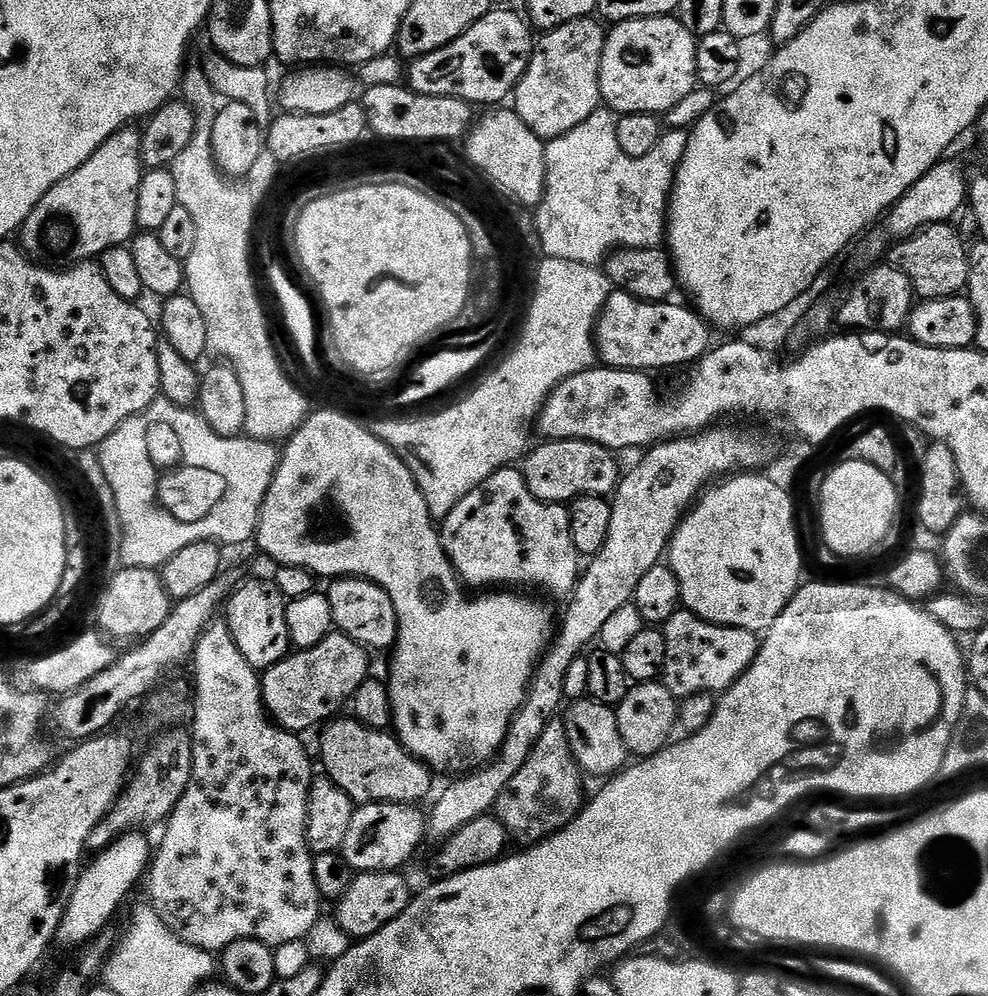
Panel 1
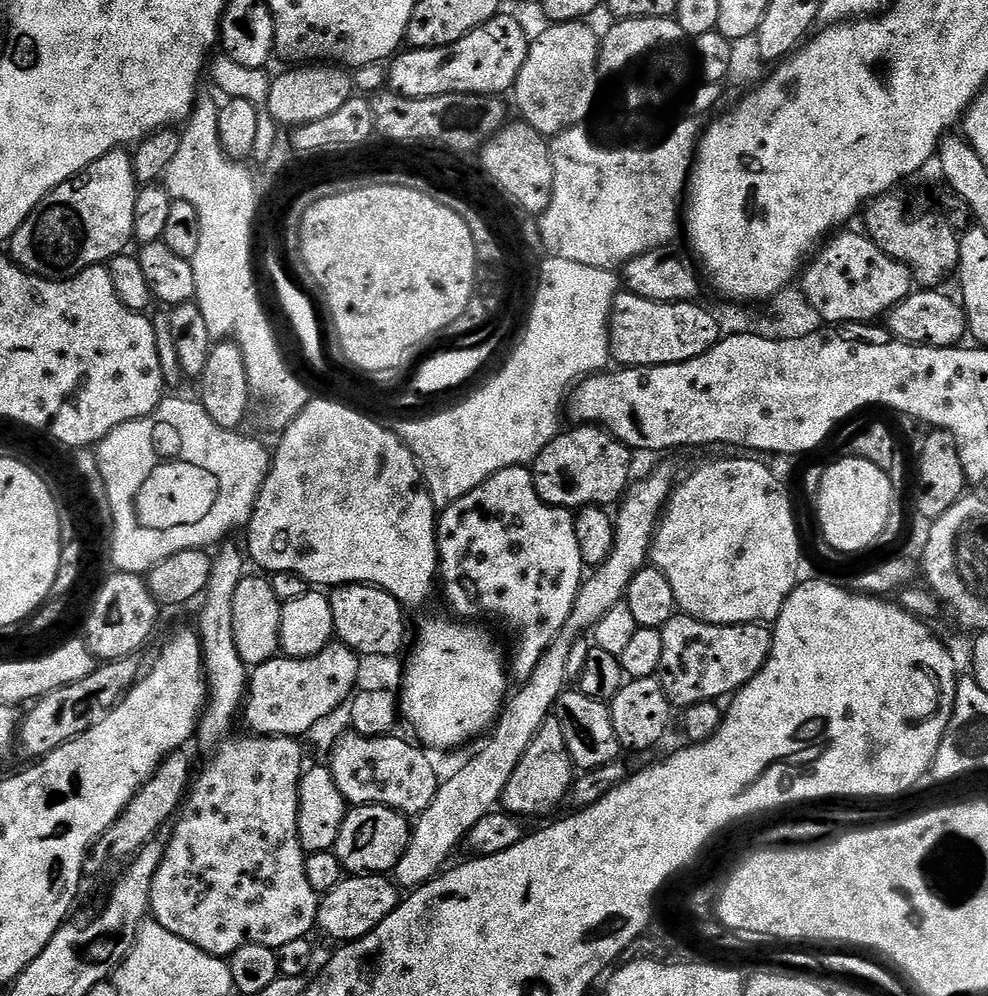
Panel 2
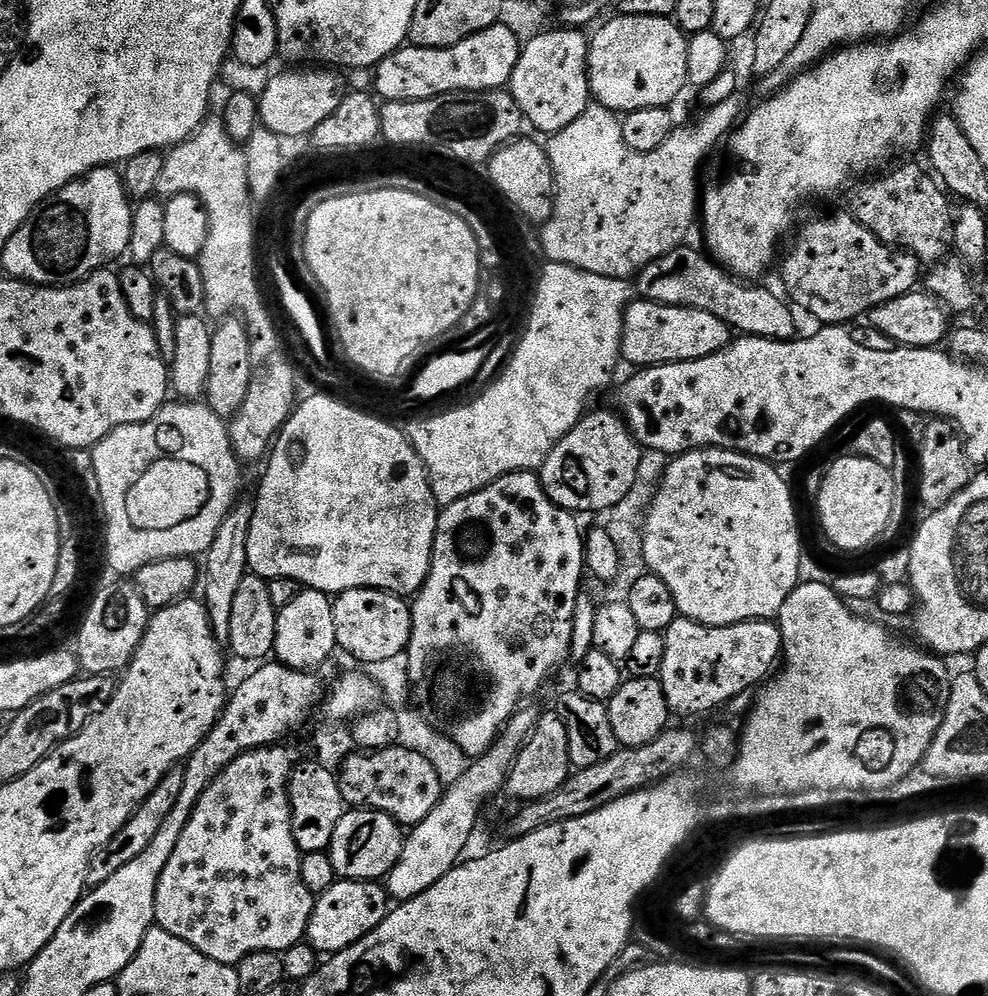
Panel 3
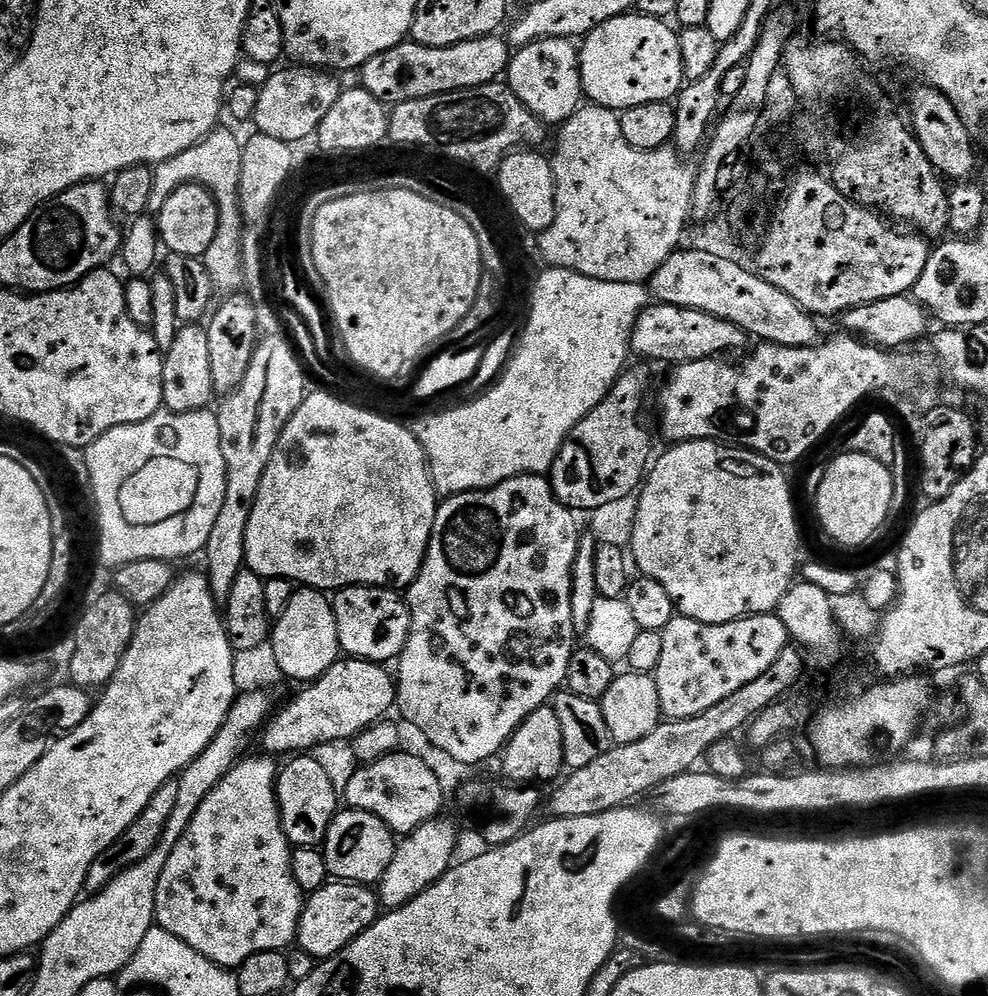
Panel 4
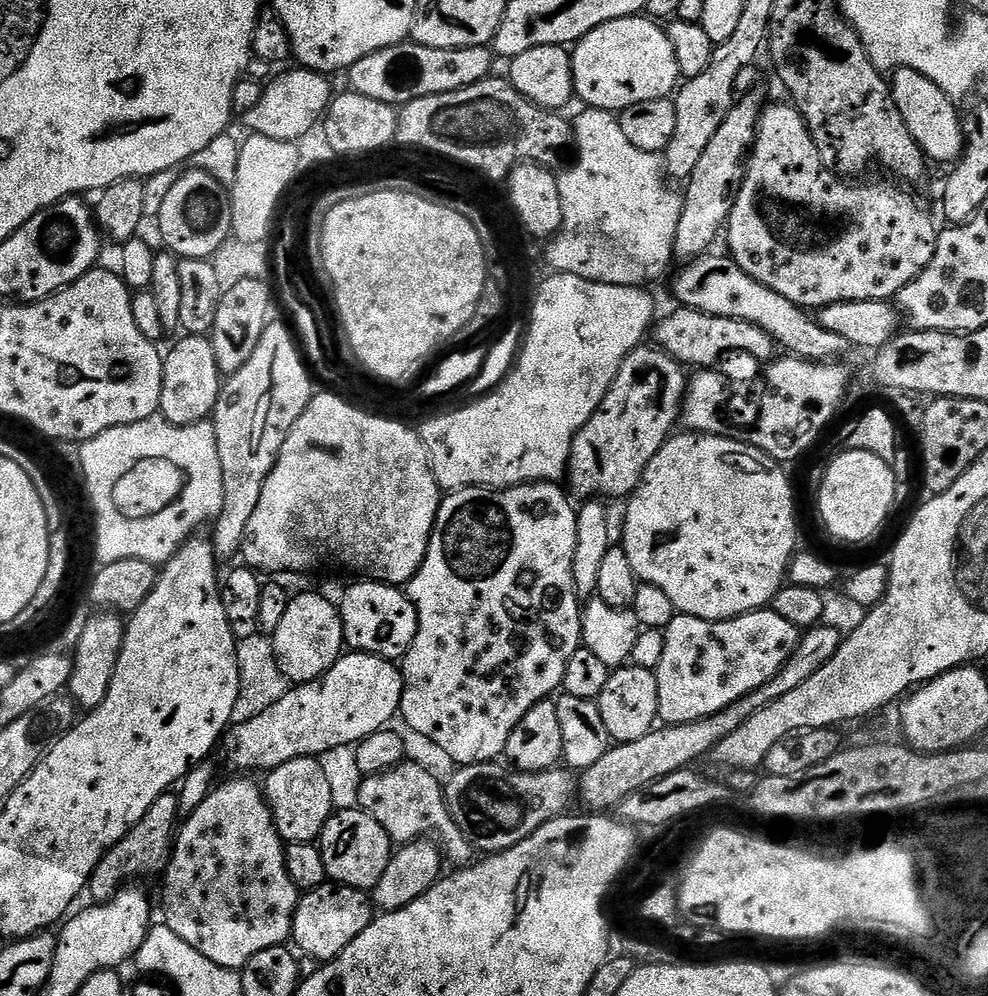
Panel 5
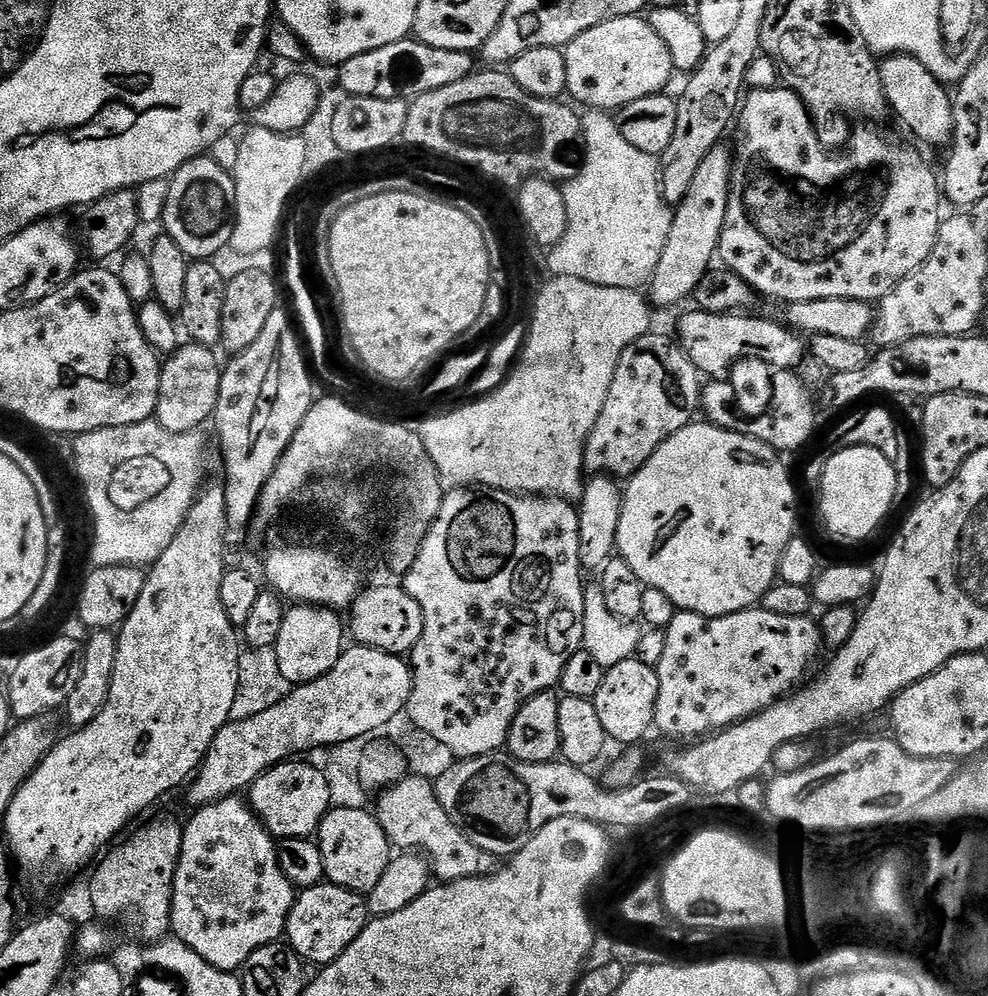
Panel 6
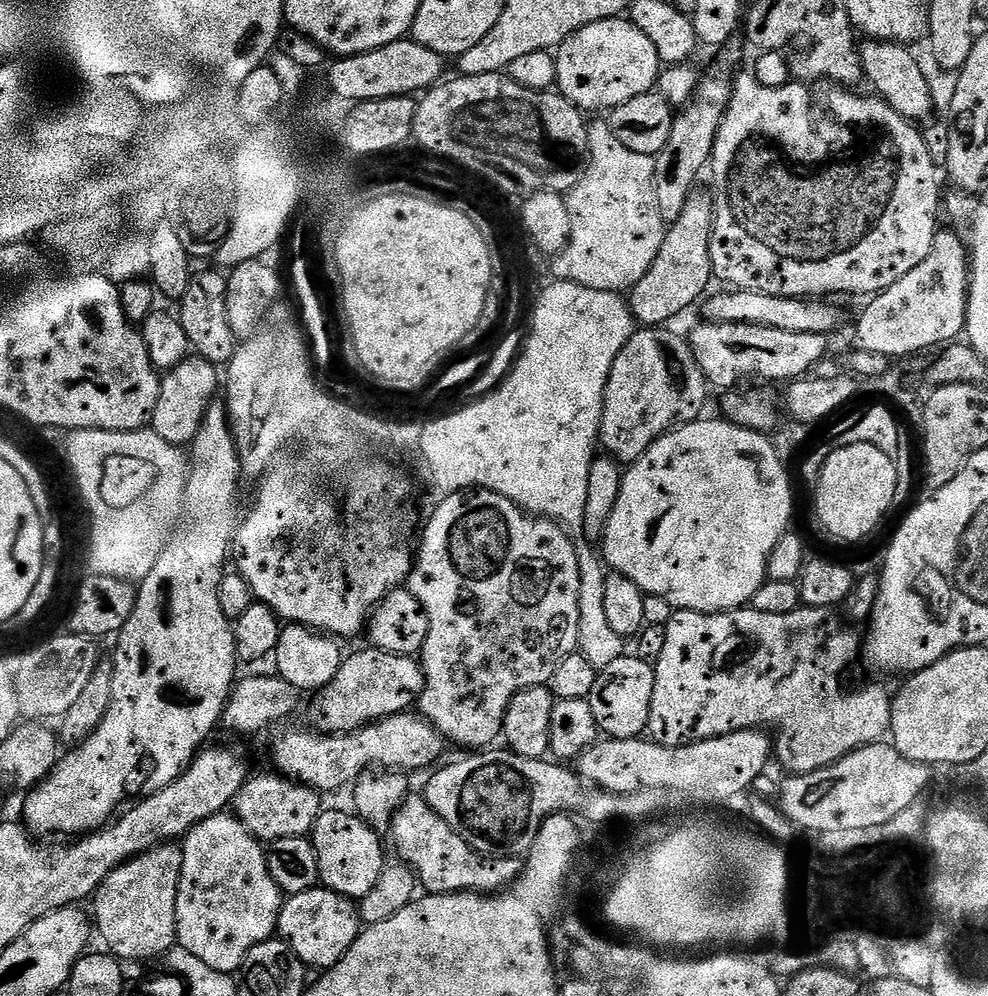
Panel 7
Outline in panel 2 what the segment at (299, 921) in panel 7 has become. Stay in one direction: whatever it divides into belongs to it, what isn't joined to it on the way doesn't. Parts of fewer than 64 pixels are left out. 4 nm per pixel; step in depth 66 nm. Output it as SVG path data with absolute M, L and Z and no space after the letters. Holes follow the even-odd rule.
M352 874L340 881L334 890L323 893L316 915L319 931L324 931L336 942L360 940L380 925L402 899L401 889L395 879L384 874Z

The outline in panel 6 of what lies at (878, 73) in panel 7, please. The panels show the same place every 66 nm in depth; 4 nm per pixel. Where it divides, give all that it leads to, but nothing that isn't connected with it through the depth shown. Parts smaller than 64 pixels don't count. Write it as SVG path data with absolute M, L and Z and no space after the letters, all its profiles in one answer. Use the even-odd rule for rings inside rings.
M885 56L879 66L891 115L896 115L922 143L951 145L954 114L949 89L912 56Z

